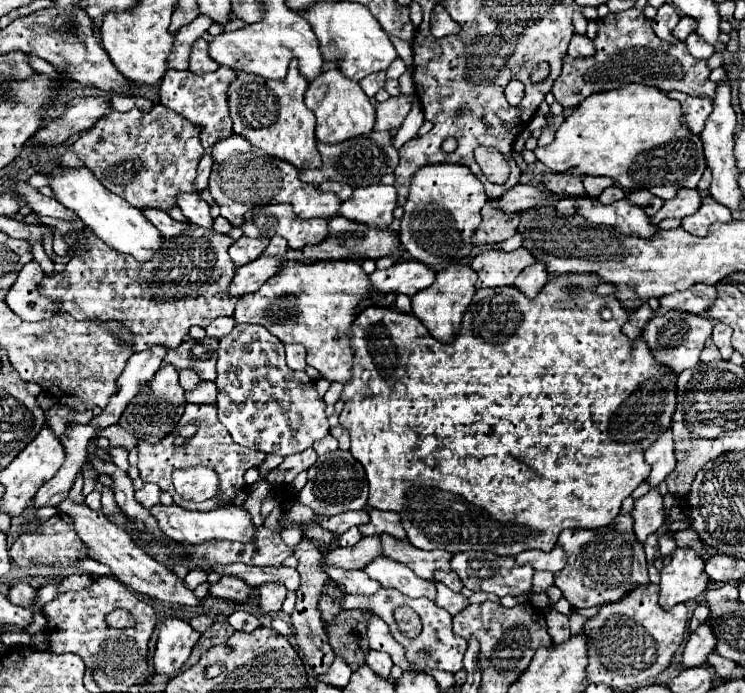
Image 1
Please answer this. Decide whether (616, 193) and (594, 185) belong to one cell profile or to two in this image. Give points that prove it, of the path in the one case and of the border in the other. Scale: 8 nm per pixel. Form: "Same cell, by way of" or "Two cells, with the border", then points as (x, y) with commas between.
Two cells, with the border (596, 199), (607, 187), (611, 187), (611, 185), (615, 184)

